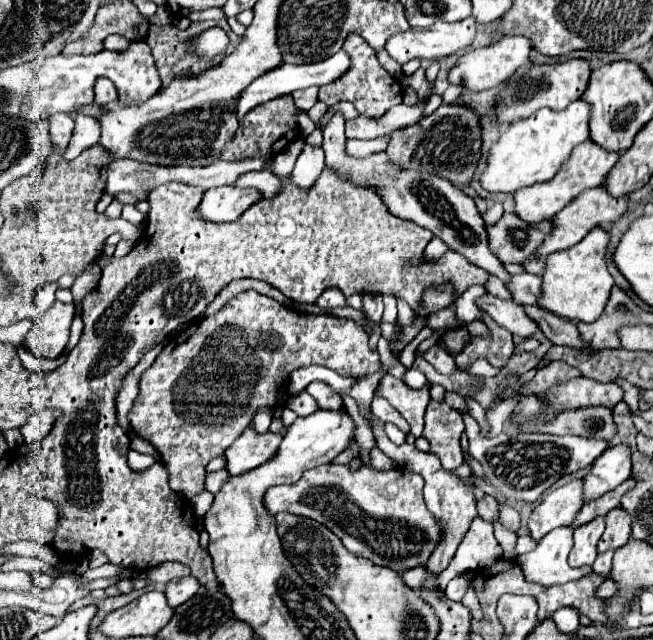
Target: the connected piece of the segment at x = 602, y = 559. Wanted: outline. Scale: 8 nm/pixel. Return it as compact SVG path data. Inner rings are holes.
M605 552L605 554L599 554L597 560L593 562L591 570L601 574L601 576L609 576L609 570L611 570L611 560L613 560L613 552Z

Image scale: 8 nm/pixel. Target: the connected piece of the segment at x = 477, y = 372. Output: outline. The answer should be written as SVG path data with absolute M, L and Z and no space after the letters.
M479 358L479 360L475 360L473 364L469 364L469 366L465 368L465 372L473 374L473 376L481 376L481 378L497 376L497 374L499 374L499 370L497 370L497 368L493 368L485 358Z

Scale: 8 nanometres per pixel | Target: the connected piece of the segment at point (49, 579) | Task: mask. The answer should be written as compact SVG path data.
M35 570L31 572L31 576L33 576L33 584L39 588L49 588L53 584L53 576L49 576L45 570Z

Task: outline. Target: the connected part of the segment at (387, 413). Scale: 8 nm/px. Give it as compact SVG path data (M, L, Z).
M375 394L373 402L371 402L371 410L373 414L381 420L381 422L391 422L395 424L401 432L409 434L409 424L405 422L405 418L401 418L401 414L397 414L397 410L393 410L393 406L379 394Z

